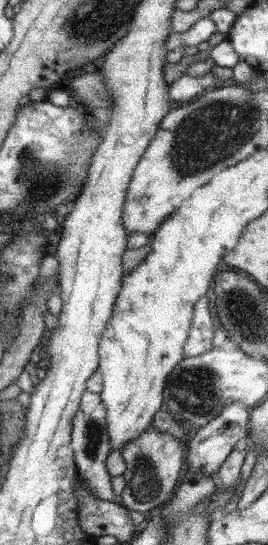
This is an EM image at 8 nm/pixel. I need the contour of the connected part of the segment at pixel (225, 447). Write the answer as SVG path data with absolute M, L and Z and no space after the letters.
M233 401L233 403L229 403L229 407L225 408L221 414L217 415L217 418L214 418L209 424L199 428L195 437L188 444L189 455L187 456L187 462L189 470L197 472L201 476L210 477L217 473L217 470L227 460L227 456L231 454L236 444L241 439L249 437L249 412L250 410L243 403Z

